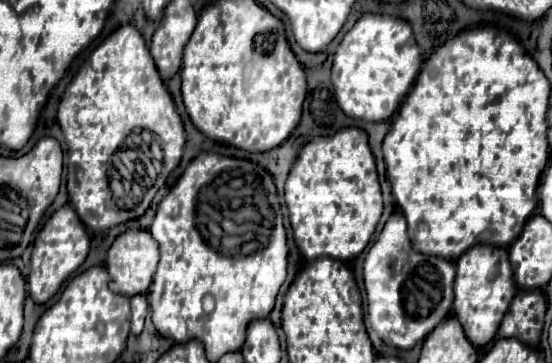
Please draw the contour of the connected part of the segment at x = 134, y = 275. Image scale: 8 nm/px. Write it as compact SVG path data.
M128 229L120 233L114 239L112 247L108 249L106 257L106 269L110 273L110 289L126 297L132 297L134 293L146 293L152 283L152 275L156 273L156 265L158 265L158 243L154 241L148 229Z

